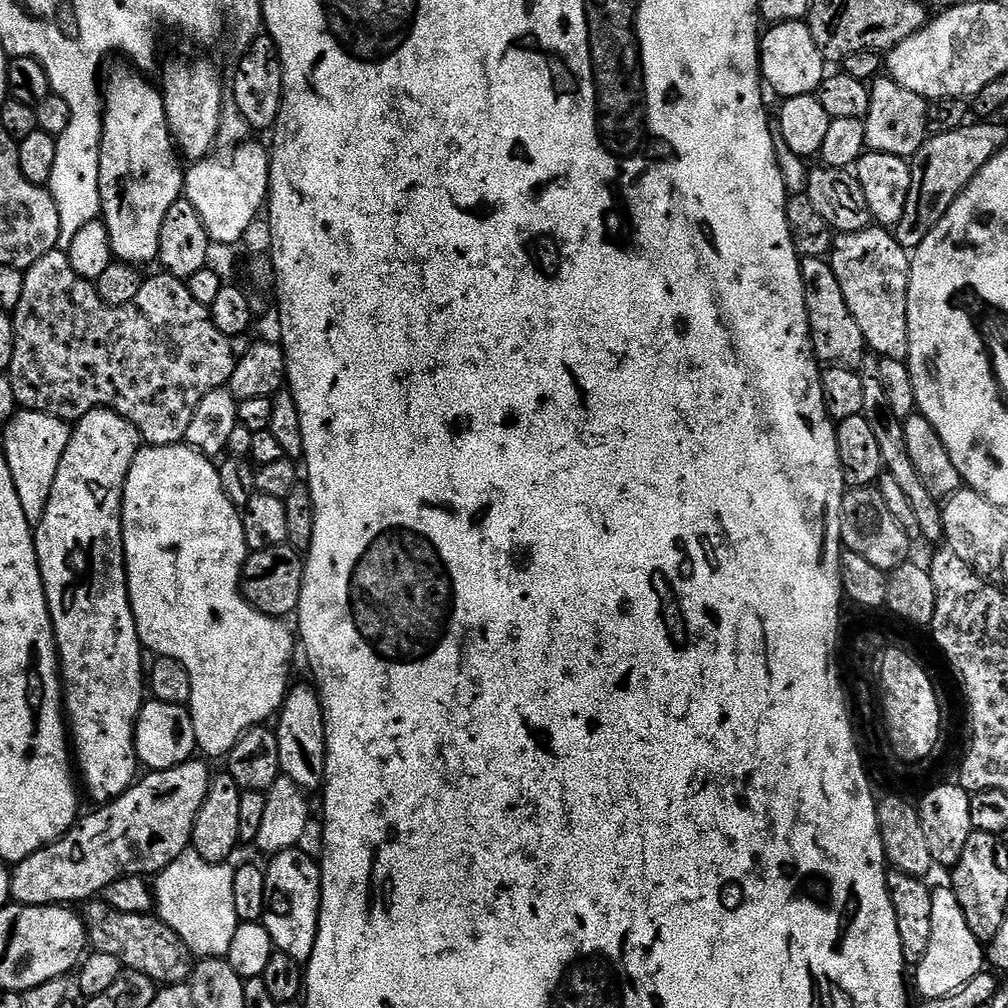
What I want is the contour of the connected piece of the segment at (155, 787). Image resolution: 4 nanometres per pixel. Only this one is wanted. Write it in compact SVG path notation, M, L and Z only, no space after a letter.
M193 758L173 768L152 770L144 774L148 776L141 775L121 796L97 807L100 809L90 813L88 817L85 815L65 836L20 861L12 868L12 900L18 904L61 906L71 905L71 900L88 902L99 897L106 886L124 876L144 876L148 872L158 874L163 868L170 866L170 862L176 860L176 857L189 851L196 815L198 810L202 810L202 802L212 784L213 769L208 769L203 764L205 761L199 759Z

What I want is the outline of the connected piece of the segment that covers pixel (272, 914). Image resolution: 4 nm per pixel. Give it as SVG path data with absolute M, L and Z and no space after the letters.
M299 847L282 850L266 864L266 910L263 924L270 934L275 951L306 962L312 957L320 929L320 866Z

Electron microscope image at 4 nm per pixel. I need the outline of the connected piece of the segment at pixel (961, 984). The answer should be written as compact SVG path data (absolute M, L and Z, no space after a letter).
M951 890L932 893L932 906L930 908L930 946L926 949L926 954L915 965L916 968L916 988L920 991L919 999L944 1000L948 996L955 996L962 991L974 977L981 975L986 968L986 948L982 941L970 930L966 922L966 914L962 914L962 906L958 902L956 893Z

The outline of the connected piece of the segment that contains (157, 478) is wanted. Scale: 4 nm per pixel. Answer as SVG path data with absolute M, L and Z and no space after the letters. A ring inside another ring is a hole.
M184 442L157 444L141 447L135 458L132 459L128 477L124 482L122 526L124 527L124 563L128 569L128 597L130 598L130 606L134 614L140 643L149 653L151 653L150 651L157 652L155 654L157 657L165 660L177 660L182 666L186 666L186 674L190 674L190 682L192 683L190 711L194 722L197 749L201 753L204 751L205 757L227 757L238 742L238 738L242 738L242 734L246 730L271 721L279 713L290 687L288 675L292 672L292 651L295 648L297 651L298 648L298 640L293 629L291 632L284 625L287 623L283 619L262 614L249 600L245 600L243 592L240 591L240 570L244 567L250 555L246 534L244 533L244 518L241 509L226 494L226 490L222 486L219 467L209 457L202 455L196 448L189 448L187 443ZM188 600L192 600L192 604L196 608L184 608L187 606Z

